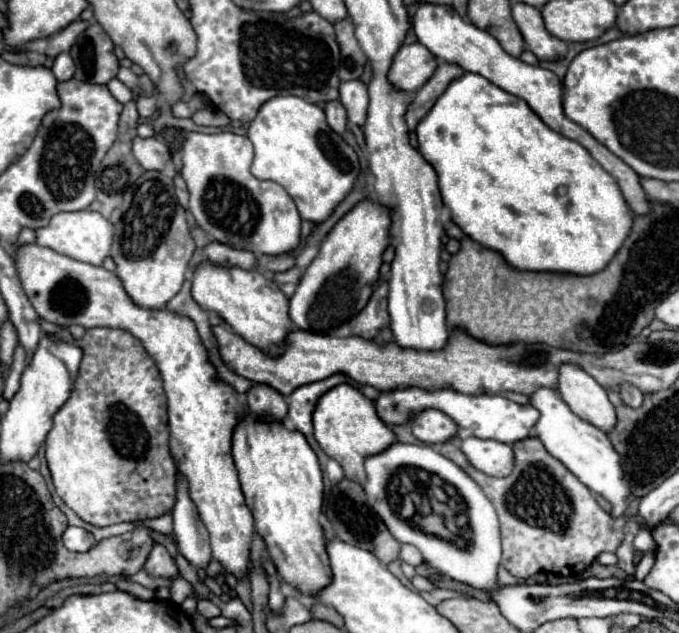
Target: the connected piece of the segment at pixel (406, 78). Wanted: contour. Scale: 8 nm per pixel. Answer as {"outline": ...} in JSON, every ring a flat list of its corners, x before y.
{"outline":[[419,42,401,46,387,72,387,80,395,90,413,94,431,78,435,66,437,60]]}

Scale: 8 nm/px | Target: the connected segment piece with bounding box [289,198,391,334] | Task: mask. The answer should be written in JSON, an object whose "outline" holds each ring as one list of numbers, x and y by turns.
{"outline":[[365,198,333,226,289,300,289,318,299,330,331,334,337,326,347,324,365,308,371,296,371,286,379,278,381,256,389,242,389,224,389,210]]}

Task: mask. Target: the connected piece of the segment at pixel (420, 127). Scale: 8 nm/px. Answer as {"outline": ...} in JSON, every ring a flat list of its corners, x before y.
{"outline":[[463,74,455,78,447,90,437,98,433,108,427,112,427,116,417,124,417,142,421,156,435,168,439,176,439,190,443,204,451,210,451,220,475,242,479,242,485,248,497,250,503,254,503,258,517,270,547,270,547,272,573,272,573,274,595,274,597,270,603,270,613,258,613,254,621,248,621,242,625,240,625,234,629,234,629,206,613,178,601,168,601,164,575,140,569,140,561,136,559,132,551,130,541,122,541,118,527,106,525,100,501,90,499,86,491,84,479,74]]}

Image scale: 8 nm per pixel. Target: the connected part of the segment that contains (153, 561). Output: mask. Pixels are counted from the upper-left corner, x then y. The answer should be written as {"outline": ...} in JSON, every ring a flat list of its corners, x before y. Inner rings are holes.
{"outline":[[155,544,147,562,145,562,145,570,151,576,163,576,163,578,173,578,177,576,177,566,175,560,169,556,169,552,165,550,163,544]]}

